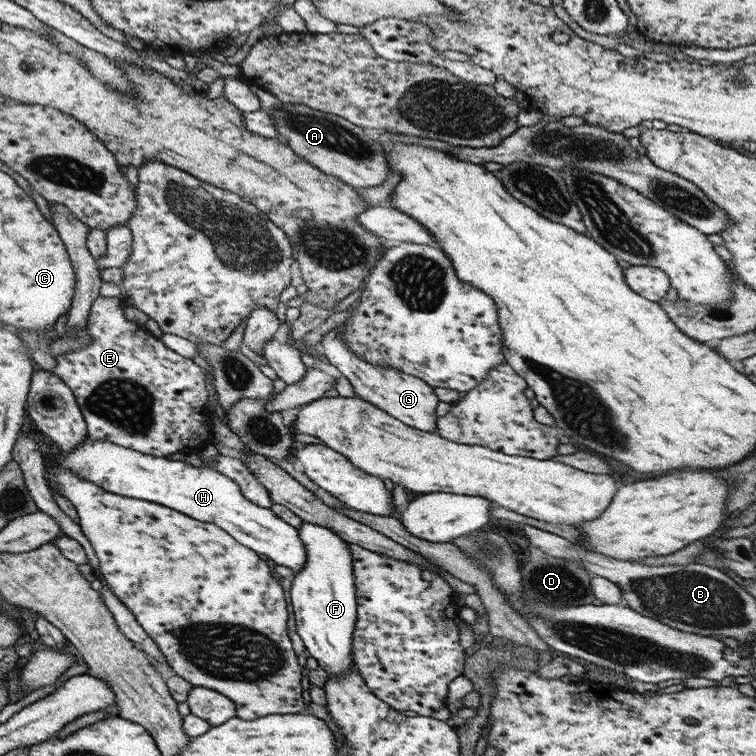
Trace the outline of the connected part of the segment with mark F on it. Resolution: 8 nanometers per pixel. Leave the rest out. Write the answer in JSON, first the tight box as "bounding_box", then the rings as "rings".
{"bounding_box":[288,522,357,676],"rings":[[[302,522],[298,528],[300,539],[306,545],[306,564],[302,570],[298,570],[291,577],[291,595],[288,602],[293,605],[292,615],[294,617],[295,628],[310,656],[316,659],[318,666],[324,668],[326,674],[332,676],[346,676],[350,674],[355,662],[352,656],[352,634],[356,628],[357,622],[357,598],[356,586],[354,586],[354,564],[350,556],[348,542],[344,542],[336,532],[330,528],[318,526],[310,522]]]}

